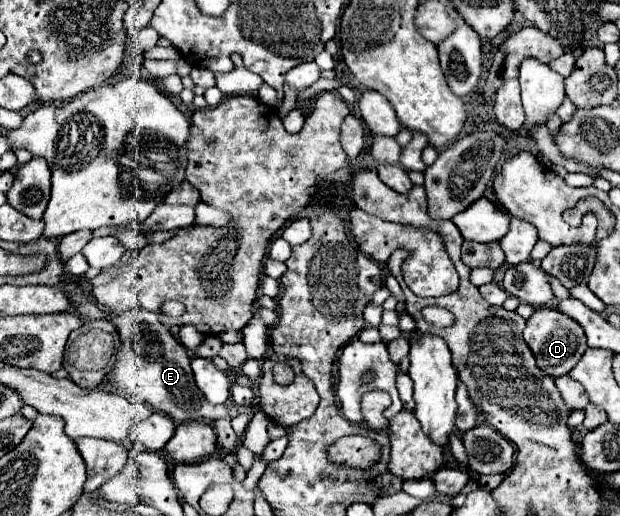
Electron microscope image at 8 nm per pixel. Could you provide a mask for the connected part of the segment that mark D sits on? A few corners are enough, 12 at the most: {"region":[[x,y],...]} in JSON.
{"region":[[537,308],[523,338],[537,366],[569,374],[585,332],[557,308]]}

